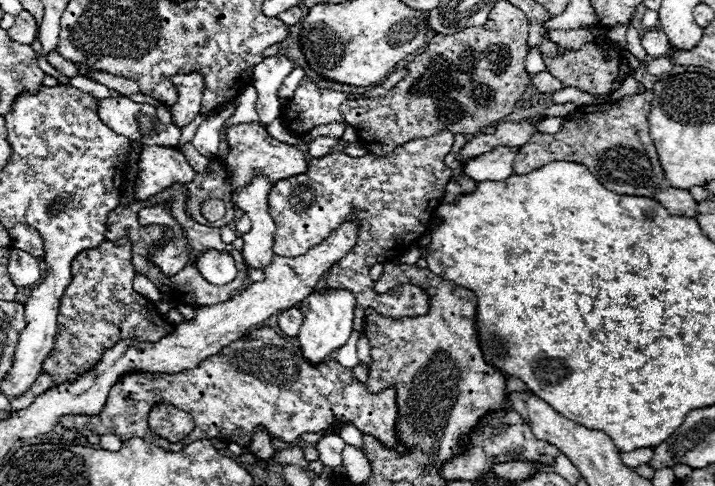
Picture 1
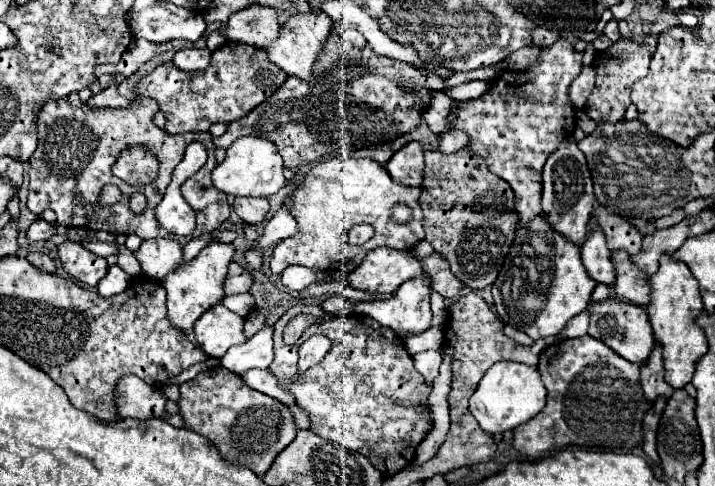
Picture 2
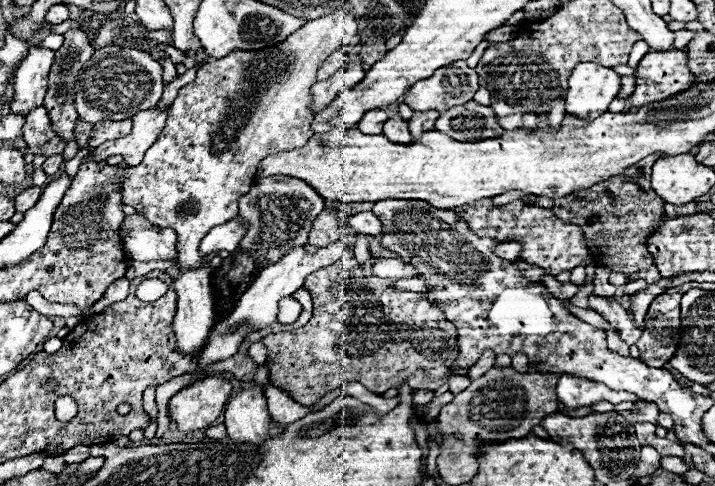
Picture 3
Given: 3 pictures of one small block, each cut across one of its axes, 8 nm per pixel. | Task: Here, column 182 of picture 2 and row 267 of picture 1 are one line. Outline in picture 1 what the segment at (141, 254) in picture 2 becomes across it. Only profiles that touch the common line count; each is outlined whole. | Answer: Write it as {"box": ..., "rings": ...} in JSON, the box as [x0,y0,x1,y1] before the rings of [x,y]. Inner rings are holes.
{"box":[234,176,276,268],"rings":[[[256,176],[234,194],[236,208],[240,208],[252,222],[250,232],[242,234],[242,258],[252,268],[266,268],[274,256],[272,246],[276,224],[268,212],[268,194],[272,186],[274,182],[268,176]]]}

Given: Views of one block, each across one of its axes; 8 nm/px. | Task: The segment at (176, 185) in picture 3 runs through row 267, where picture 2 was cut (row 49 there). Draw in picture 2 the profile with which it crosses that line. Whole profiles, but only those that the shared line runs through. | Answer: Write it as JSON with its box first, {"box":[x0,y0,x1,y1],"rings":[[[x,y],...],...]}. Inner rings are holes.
{"box":[172,46,210,72],"rings":[[[184,46],[180,48],[174,58],[172,58],[172,64],[178,68],[178,70],[186,70],[186,72],[192,72],[192,70],[204,70],[208,68],[210,64],[210,50],[208,48],[198,48],[198,46]]]}

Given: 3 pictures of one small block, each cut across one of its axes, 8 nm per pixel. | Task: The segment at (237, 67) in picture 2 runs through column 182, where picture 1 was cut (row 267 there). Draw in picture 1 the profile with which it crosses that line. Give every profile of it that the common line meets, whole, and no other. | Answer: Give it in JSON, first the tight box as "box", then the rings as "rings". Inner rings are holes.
{"box":[44,238,172,384],"rings":[[[128,238],[116,242],[104,240],[100,246],[84,250],[72,260],[72,282],[60,298],[56,344],[44,360],[44,370],[52,376],[54,384],[74,380],[80,372],[92,368],[102,358],[102,352],[118,340],[136,338],[152,342],[152,338],[162,338],[172,330],[172,324],[156,312],[154,304],[134,292],[132,280],[136,272],[130,260],[130,248]]]}

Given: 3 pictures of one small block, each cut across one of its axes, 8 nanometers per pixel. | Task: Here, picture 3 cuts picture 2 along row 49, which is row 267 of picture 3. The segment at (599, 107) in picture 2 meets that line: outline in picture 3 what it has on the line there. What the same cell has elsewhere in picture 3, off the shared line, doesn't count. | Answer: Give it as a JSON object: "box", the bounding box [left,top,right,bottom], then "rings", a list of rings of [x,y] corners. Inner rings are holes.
{"box":[552,154,666,274],"rings":[[[652,154],[600,186],[574,190],[568,198],[554,200],[552,212],[564,222],[580,226],[592,256],[614,272],[632,274],[652,266],[652,254],[648,252],[646,242],[654,234],[654,228],[666,220],[664,202],[650,186],[650,168],[658,158],[658,154]]]}

